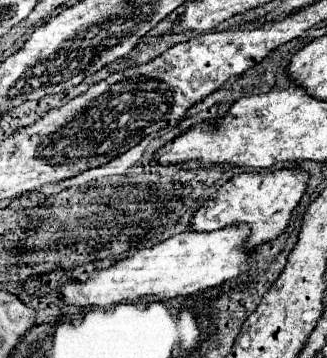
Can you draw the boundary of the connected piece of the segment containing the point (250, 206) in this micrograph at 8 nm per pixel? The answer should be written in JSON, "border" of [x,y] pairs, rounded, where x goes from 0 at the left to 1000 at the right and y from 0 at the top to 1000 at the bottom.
{"border":[[[856,472],[820,483],[728,483],[703,506],[691,506],[581,606],[581,640],[661,645],[697,628],[746,623],[765,634],[765,662],[752,668],[752,684],[795,690],[801,679],[844,668],[881,634],[887,601],[936,534],[936,506],[942,506],[942,483],[893,478],[893,472]]]}

